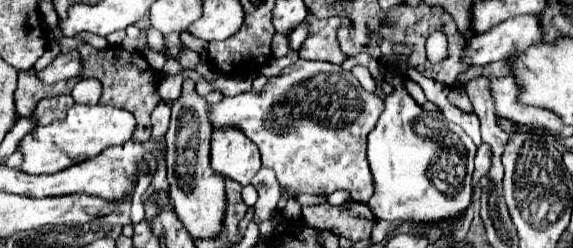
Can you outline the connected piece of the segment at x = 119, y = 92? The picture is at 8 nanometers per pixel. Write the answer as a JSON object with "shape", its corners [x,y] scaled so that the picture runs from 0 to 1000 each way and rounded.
{"shape":[[[140,173],[136,206],[140,206],[143,254],[147,254],[147,302],[143,310],[147,319],[150,310],[171,310],[178,327],[178,391],[175,391],[171,415],[199,423],[199,431],[213,431],[213,440],[230,448],[237,464],[237,480],[241,480],[241,512],[234,528],[234,560],[241,560],[241,569],[262,560],[262,528],[265,528],[262,456],[279,415],[279,391],[276,391],[272,351],[265,335],[269,278],[262,278],[255,238],[248,222],[241,222],[241,214],[220,206],[216,190],[185,190],[185,198],[171,206],[168,190],[161,190],[154,173]]]}

